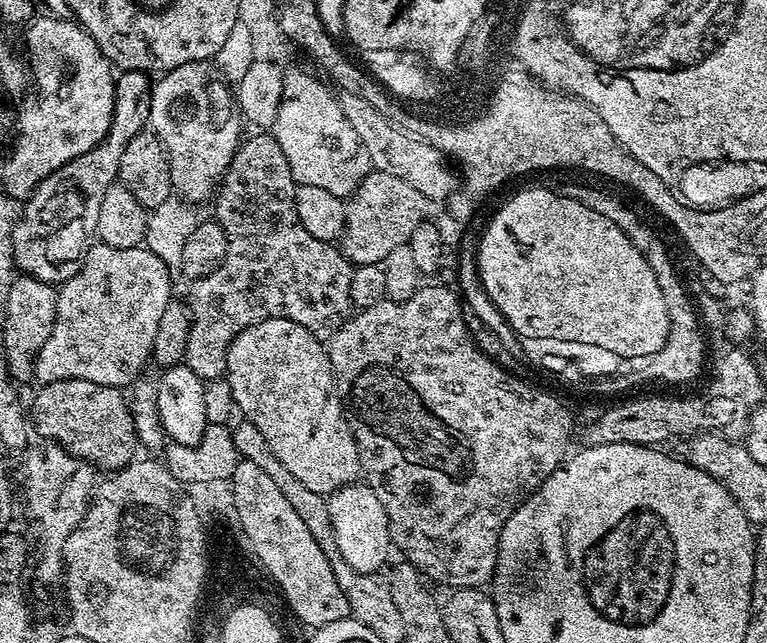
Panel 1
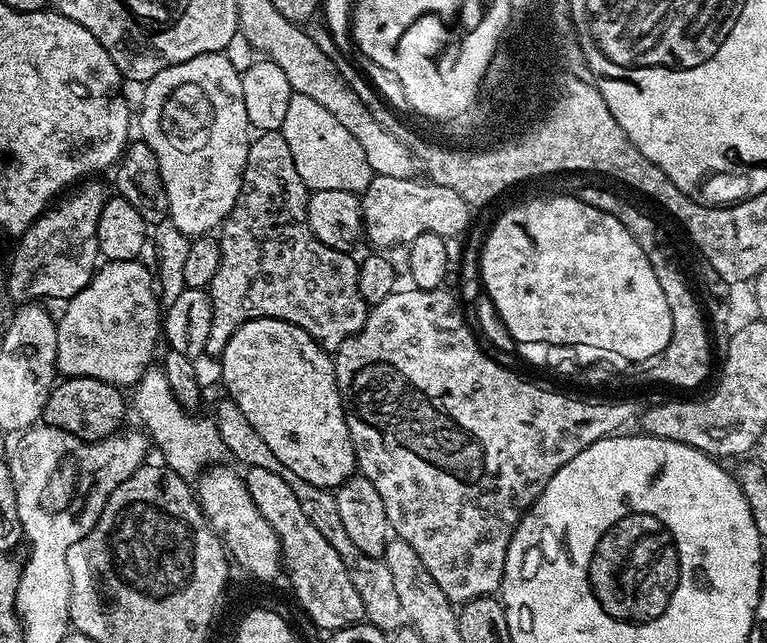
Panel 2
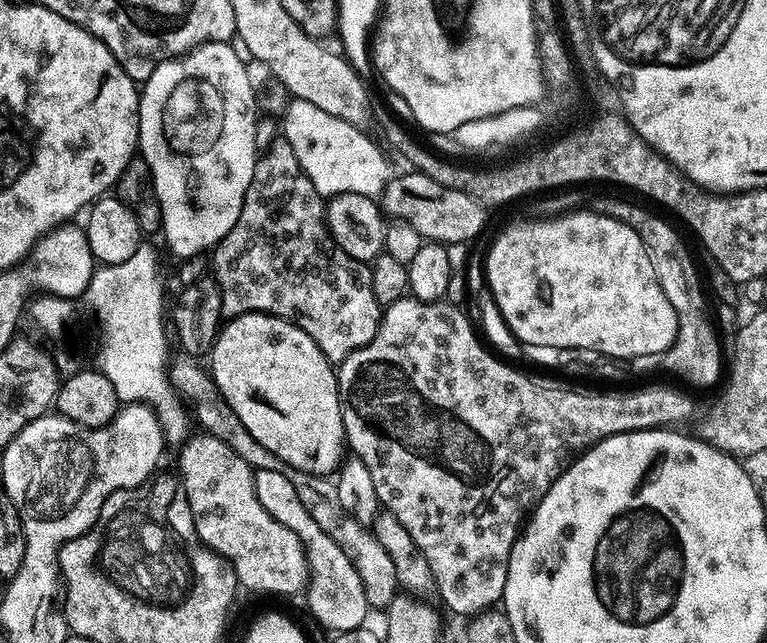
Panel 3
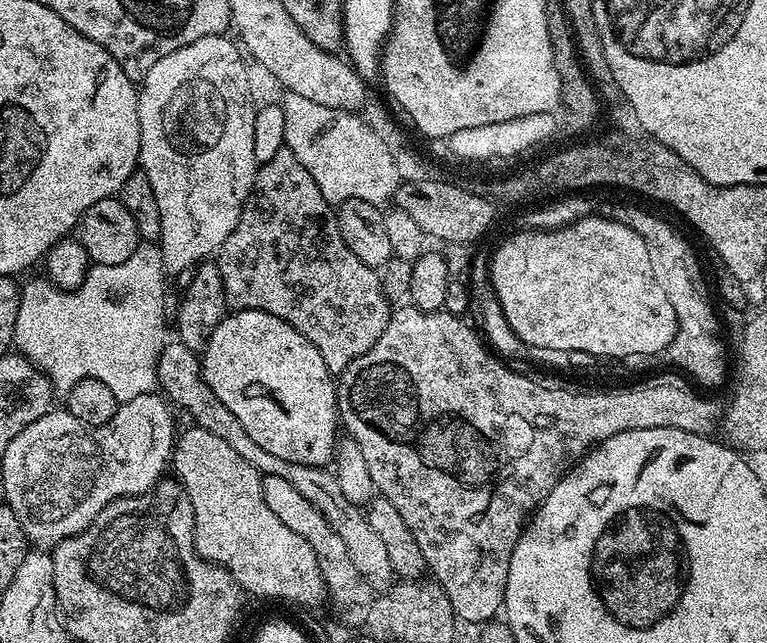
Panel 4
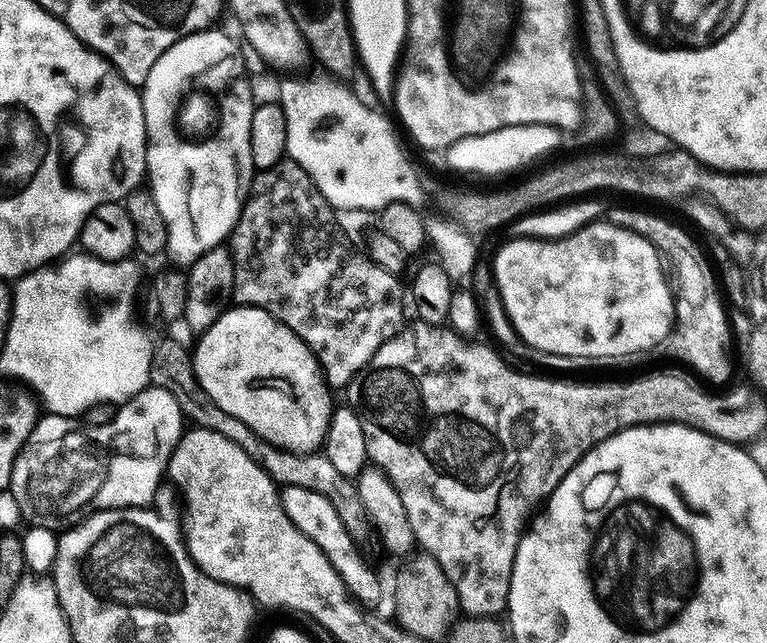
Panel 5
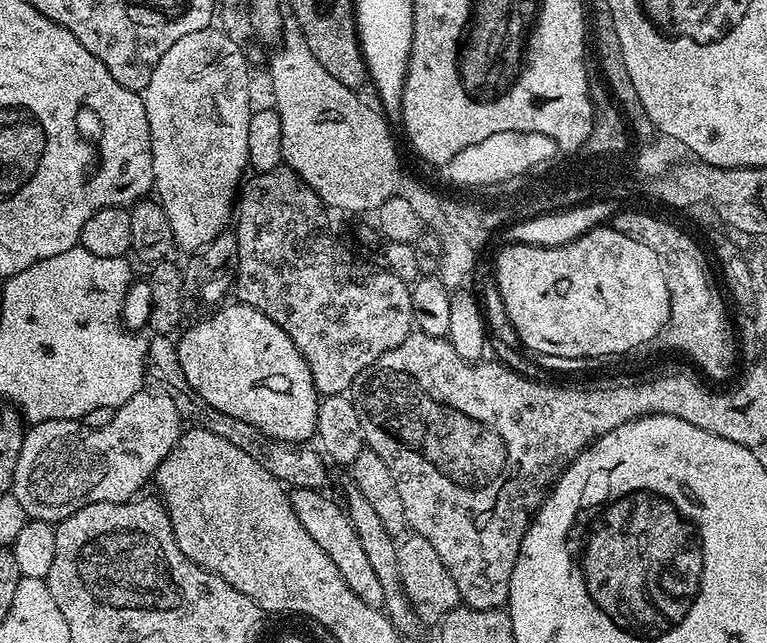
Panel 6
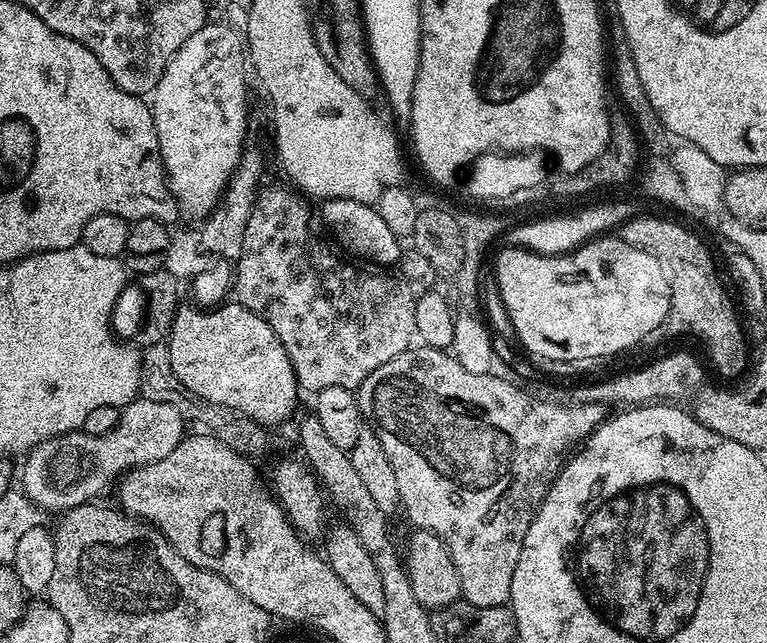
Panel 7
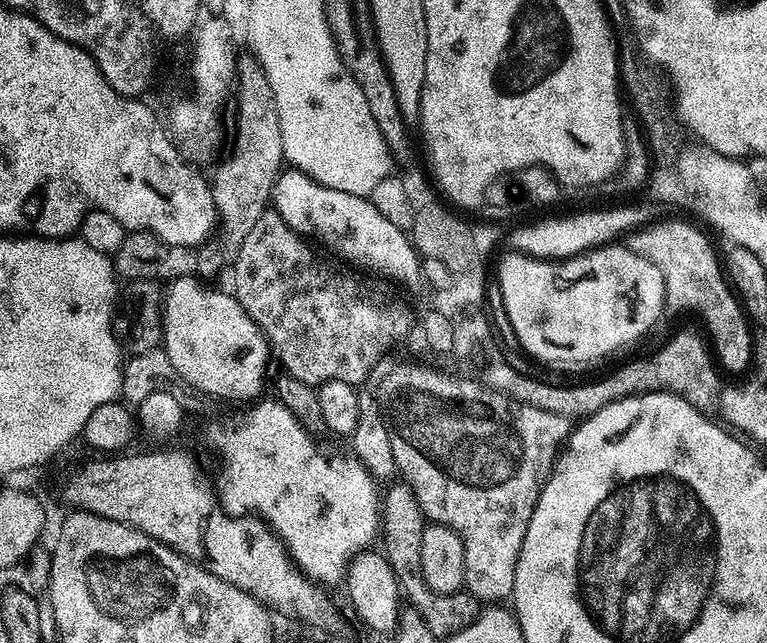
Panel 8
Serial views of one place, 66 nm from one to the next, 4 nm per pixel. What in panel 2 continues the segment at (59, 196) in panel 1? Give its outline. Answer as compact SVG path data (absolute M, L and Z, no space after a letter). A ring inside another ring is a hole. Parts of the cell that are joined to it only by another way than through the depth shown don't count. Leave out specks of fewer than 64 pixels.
M96 182L77 183L20 233L8 268L8 292L16 302L44 298L40 296L57 296L60 302L66 302L92 280L100 250L96 227L106 199L103 186L92 183Z

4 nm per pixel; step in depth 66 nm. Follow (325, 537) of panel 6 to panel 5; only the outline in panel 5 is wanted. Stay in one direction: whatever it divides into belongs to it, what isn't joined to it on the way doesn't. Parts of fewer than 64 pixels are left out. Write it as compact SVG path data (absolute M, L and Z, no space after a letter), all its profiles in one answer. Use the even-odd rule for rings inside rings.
M283 486L280 488L280 501L290 522L294 522L294 526L298 526L298 530L302 530L302 534L306 534L306 538L310 538L310 542L314 542L314 546L318 546L322 554L326 554L330 566L334 566L338 578L342 578L352 599L361 606L378 603L380 580L376 577L375 570L364 561L363 556L356 549L359 548L357 541L352 539L346 526L342 526L342 518L338 518L338 510L330 506L330 498L314 490L306 490L306 486Z

